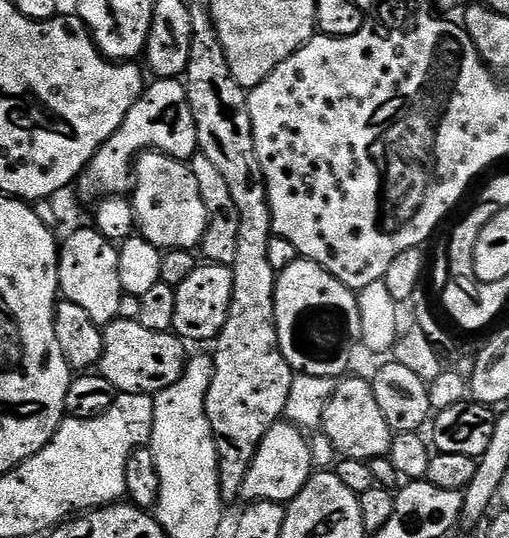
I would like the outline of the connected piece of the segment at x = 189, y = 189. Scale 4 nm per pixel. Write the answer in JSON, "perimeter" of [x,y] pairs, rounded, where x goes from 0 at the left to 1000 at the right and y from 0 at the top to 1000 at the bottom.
{"perimeter":[[[287,283],[275,288],[257,318],[257,374],[275,441],[305,454],[310,465],[385,467],[393,459],[399,431],[407,424],[407,387],[399,387],[399,364],[391,364],[391,342],[383,342],[377,314],[358,296],[338,294],[314,283]]]}

